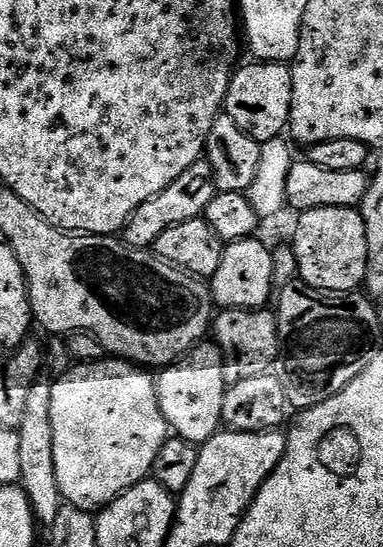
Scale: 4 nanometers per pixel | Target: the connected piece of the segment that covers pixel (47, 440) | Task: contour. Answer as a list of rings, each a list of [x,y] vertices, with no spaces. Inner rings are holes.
[[[37,381],[29,389],[29,401],[25,405],[25,418],[18,429],[21,456],[19,483],[28,495],[40,524],[50,525],[57,517],[64,502],[61,489],[57,485],[57,461],[53,461],[53,413],[51,412],[51,383]]]

